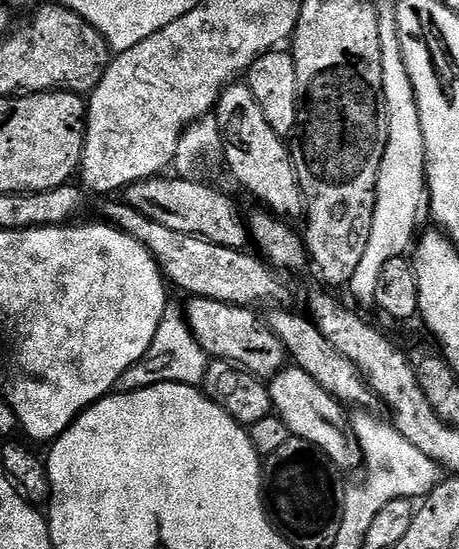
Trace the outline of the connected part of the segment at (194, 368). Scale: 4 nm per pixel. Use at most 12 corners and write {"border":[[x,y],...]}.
{"border":[[168,310],[153,346],[118,391],[202,385],[209,358],[182,311]]}

